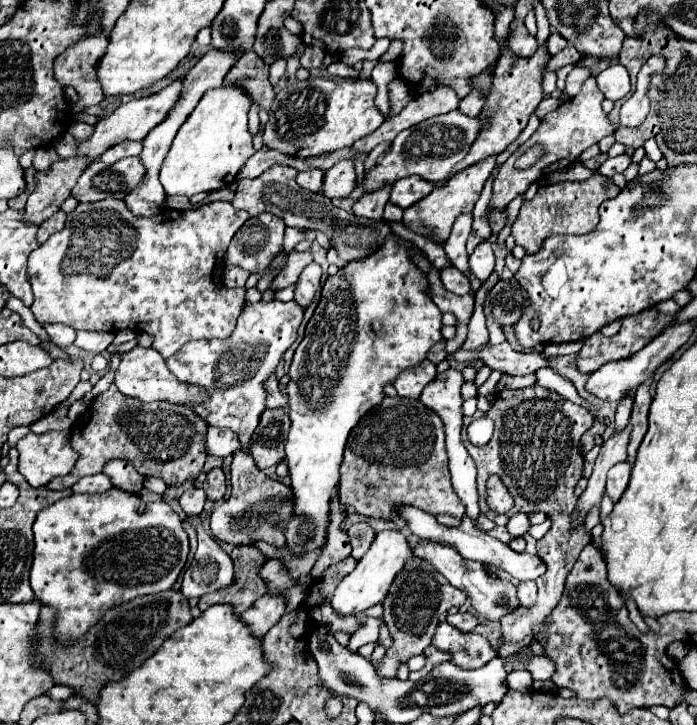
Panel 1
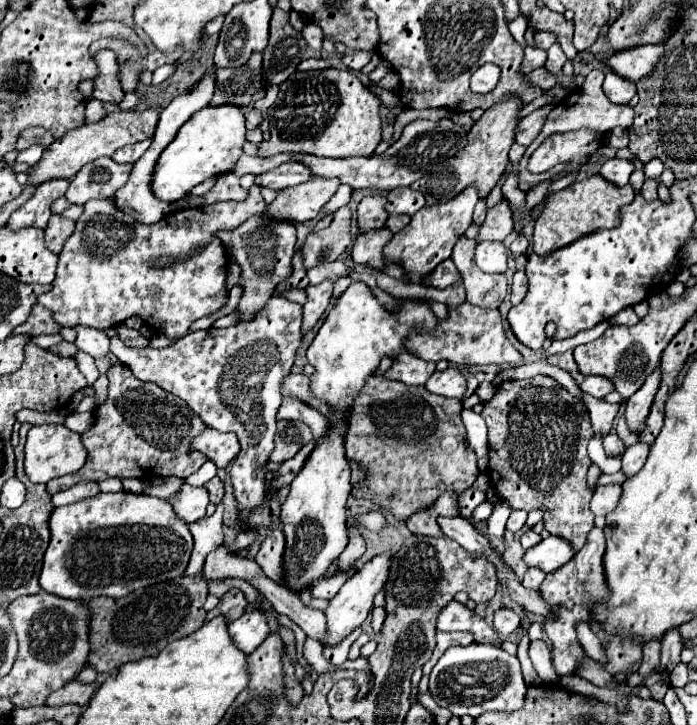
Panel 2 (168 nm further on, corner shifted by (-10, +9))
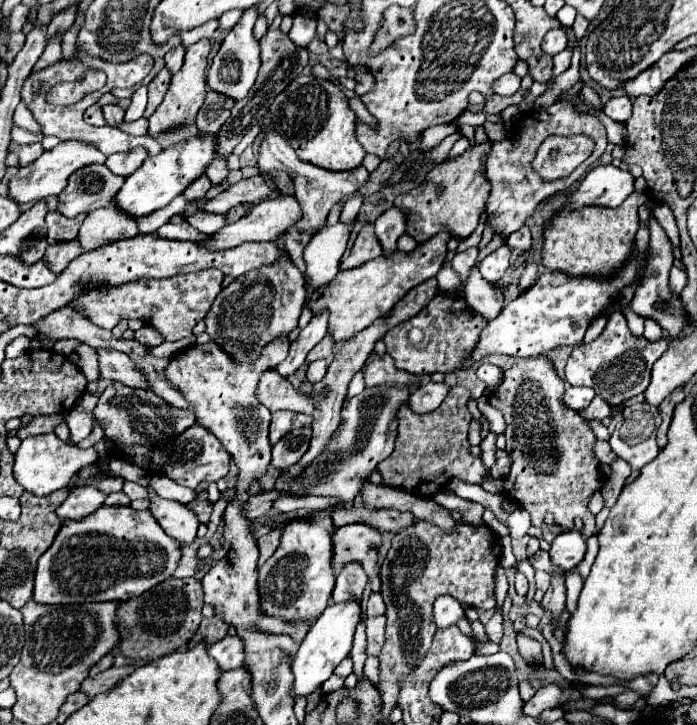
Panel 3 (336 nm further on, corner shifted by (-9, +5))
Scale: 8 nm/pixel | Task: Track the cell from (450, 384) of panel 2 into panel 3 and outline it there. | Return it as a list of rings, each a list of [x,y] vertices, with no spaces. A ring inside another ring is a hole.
[[[430,381],[428,385],[422,385],[412,393],[408,403],[414,411],[426,413],[426,411],[432,411],[434,407],[438,407],[444,401],[444,397],[448,395],[448,391],[450,391],[450,387],[446,383]]]

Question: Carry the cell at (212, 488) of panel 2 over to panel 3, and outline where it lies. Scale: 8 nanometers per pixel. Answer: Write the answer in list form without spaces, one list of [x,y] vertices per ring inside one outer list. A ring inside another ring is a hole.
[[[200,491],[200,493],[198,493],[198,497],[196,497],[194,501],[190,501],[190,503],[188,503],[188,507],[196,511],[196,515],[198,515],[200,523],[208,523],[210,513],[212,513],[212,501],[208,499],[208,491]]]

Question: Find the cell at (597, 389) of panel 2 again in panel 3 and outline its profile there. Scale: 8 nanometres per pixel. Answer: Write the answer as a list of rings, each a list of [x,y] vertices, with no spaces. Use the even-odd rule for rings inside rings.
[[[568,387],[564,393],[564,403],[568,407],[574,407],[576,411],[582,411],[588,407],[588,403],[594,399],[594,389],[592,387]]]

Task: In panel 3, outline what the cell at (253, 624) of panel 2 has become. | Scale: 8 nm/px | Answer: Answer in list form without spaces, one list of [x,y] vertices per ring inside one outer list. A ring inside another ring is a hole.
[[[226,635],[222,641],[216,641],[214,645],[210,645],[208,655],[216,659],[216,663],[220,665],[222,671],[240,667],[246,657],[244,641],[238,635]]]

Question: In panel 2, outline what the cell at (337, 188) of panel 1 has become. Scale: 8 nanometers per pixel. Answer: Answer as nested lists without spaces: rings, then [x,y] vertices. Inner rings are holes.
[[[311,179],[277,193],[263,211],[267,219],[305,223],[317,217],[319,209],[335,195],[339,179]]]

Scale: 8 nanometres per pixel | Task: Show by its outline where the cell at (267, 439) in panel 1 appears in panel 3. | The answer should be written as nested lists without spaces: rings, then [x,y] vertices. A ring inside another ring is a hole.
[[[310,427],[294,429],[286,433],[278,443],[272,447],[272,465],[280,471],[286,471],[294,461],[298,461],[310,445]]]

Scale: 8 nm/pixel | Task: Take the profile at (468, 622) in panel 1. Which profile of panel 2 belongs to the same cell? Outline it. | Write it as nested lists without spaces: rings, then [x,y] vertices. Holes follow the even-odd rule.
[[[501,608],[495,611],[493,625],[499,635],[508,637],[520,626],[519,616],[509,608]]]

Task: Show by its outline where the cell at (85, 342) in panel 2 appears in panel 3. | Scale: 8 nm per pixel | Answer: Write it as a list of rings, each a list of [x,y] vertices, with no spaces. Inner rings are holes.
[[[96,349],[98,353],[98,369],[100,375],[112,381],[124,381],[130,387],[146,387],[142,383],[142,375],[138,375],[138,369],[126,359],[124,353],[116,349]]]

